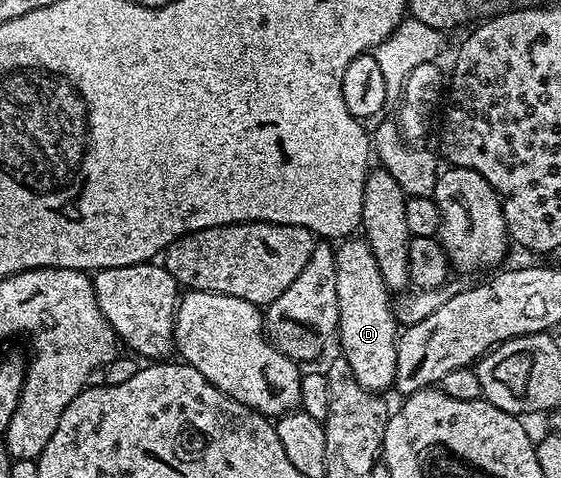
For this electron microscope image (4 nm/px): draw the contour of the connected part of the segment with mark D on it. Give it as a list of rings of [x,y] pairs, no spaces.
[[[357,239],[342,240],[341,249],[339,245],[336,250],[335,291],[339,299],[339,319],[335,337],[338,342],[341,340],[340,356],[351,363],[351,373],[355,379],[359,379],[367,391],[384,394],[385,389],[393,389],[399,321],[395,316],[394,302],[389,302],[391,291],[379,271],[379,263],[375,263],[369,242],[353,240]]]

